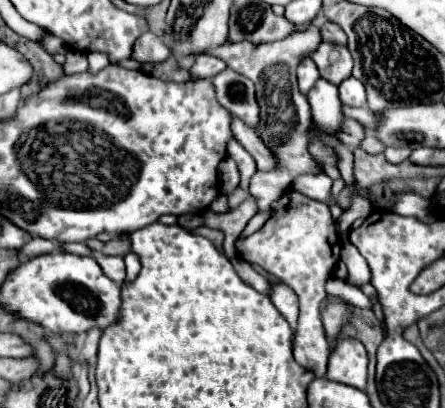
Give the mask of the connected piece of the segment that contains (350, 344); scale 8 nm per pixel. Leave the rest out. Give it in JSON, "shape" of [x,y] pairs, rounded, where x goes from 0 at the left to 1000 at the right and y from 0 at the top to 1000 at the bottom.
{"shape":[[[760,828],[737,877],[733,926],[746,936],[818,956],[822,902],[827,902],[827,873],[818,843],[800,828]]]}

